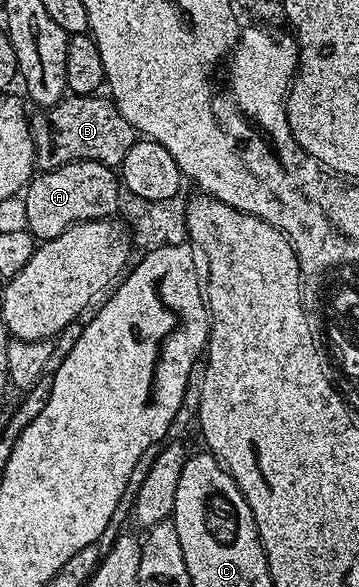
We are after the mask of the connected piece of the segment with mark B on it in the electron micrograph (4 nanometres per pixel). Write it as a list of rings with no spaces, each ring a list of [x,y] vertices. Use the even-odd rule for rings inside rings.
[[[64,95],[58,104],[49,110],[39,110],[30,117],[31,137],[35,147],[35,166],[39,172],[51,172],[78,160],[92,160],[108,166],[122,164],[129,146],[137,139],[135,127],[117,110],[110,99],[102,95],[73,96]]]

